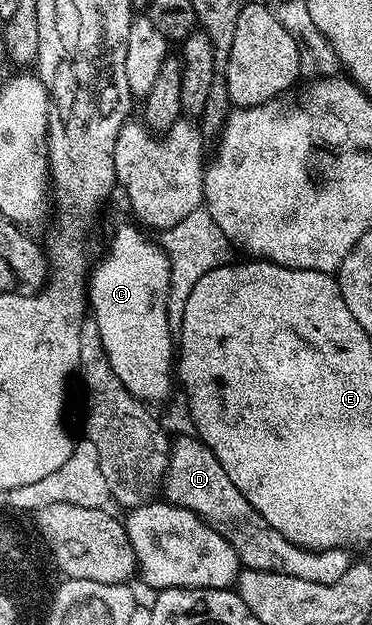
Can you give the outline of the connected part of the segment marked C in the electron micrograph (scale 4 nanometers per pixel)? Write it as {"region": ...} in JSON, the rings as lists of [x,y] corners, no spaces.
{"region":[[[132,222],[113,231],[113,240],[101,260],[94,262],[87,279],[87,303],[91,315],[98,322],[99,334],[107,360],[114,373],[137,399],[146,405],[154,405],[169,395],[175,384],[175,331],[168,319],[168,295],[171,273],[169,258],[156,238],[148,239],[146,232]]]}

